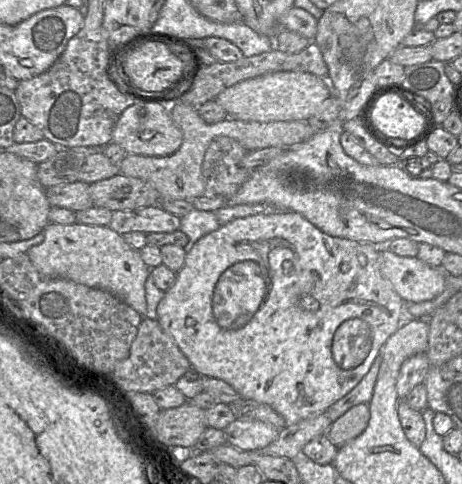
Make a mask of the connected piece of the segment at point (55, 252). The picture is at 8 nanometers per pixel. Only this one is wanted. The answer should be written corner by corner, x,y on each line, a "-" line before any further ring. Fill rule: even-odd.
49,223
44,229
43,242
31,247
26,254
43,277
68,279
110,292
145,317
145,283
151,269
144,263
139,251
126,243
123,235
108,226

